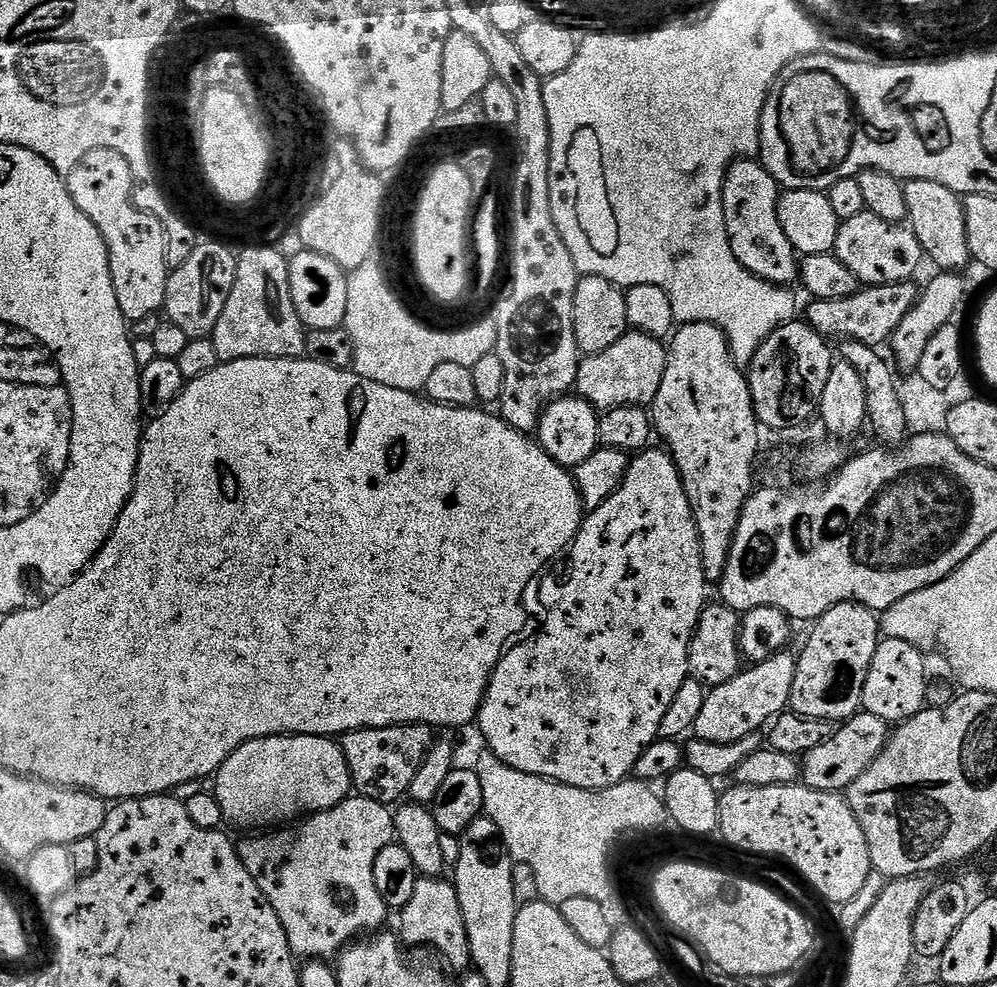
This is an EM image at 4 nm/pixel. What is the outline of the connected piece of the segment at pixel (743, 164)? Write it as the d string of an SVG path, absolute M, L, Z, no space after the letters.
M737 158L732 161L724 178L722 210L734 258L738 258L738 262L742 262L750 274L766 282L792 286L798 280L798 253L782 231L782 222L778 222L781 191L776 179L764 169L759 159Z

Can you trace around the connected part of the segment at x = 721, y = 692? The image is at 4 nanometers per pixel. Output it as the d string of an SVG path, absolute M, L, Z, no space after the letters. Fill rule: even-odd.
M785 650L760 664L753 664L737 672L730 682L715 685L708 692L706 702L702 702L702 711L698 713L698 722L694 729L697 740L716 742L718 744L729 744L738 742L750 734L760 732L765 726L771 725L772 721L788 708L790 690L794 686L794 670L796 669L796 656L791 651Z

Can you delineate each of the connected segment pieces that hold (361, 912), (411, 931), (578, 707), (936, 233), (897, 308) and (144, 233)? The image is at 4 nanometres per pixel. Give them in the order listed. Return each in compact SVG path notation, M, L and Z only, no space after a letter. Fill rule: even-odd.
M353 794L330 810L311 813L300 823L267 834L252 834L249 840L239 841L240 861L250 870L250 878L258 882L258 890L266 894L266 902L274 906L274 914L278 914L278 922L282 922L282 930L286 930L292 955L304 962L328 962L339 957L357 938L385 927L384 919L390 916L390 910L386 902L382 902L378 886L374 886L374 862L378 854L396 840L396 818L389 805Z
M444 878L420 879L418 886L414 886L414 898L410 898L410 902L406 902L406 906L399 909L399 931L405 945L429 944L444 955L443 963L449 969L464 970L469 967L472 958L470 942L466 938L466 922L462 922L462 906L458 906L456 885L449 881L447 884L446 881Z
M649 446L645 448L643 452L639 453L639 455L629 463L628 472L625 474L623 482L618 486L618 490L614 494L610 494L610 498L606 498L606 502L602 502L602 506L598 506L598 510L594 510L585 515L584 522L578 530L576 539L572 541L570 547L567 549L566 557L568 556L568 561L565 562L564 569L562 569L557 576L545 575L543 579L539 581L539 584L541 584L540 589L536 592L536 608L540 611L540 629L537 630L536 637L534 637L533 640L521 639L519 642L513 643L511 647L505 651L504 657L498 662L498 666L490 678L478 717L480 732L484 735L485 742L488 743L485 744L487 751L492 752L502 762L506 762L506 766L514 766L514 770L522 770L522 774L534 774L535 776L542 777L543 780L552 780L555 784L565 784L571 788L591 788L595 790L597 788L609 788L615 784L621 784L623 780L629 779L629 777L632 776L632 771L638 762L638 758L642 758L642 754L645 750L659 737L662 717L666 714L670 702L674 702L674 697L678 694L682 682L686 682L690 678L688 671L688 655L690 654L690 646L692 645L692 636L696 633L700 616L703 614L706 607L704 595L707 594L708 588L710 588L710 582L704 577L704 571L702 570L702 550L700 549L700 539L698 538L698 526L694 522L694 514L690 510L690 502L686 498L686 490L682 486L680 471L676 469L676 463L672 461L672 455L663 447L656 447L657 446Z
M910 180L903 185L906 210L906 224L918 238L925 257L937 264L937 269L959 273L960 268L973 263L970 242L966 238L966 216L964 201L957 192L942 186L942 182Z
M904 281L898 284L867 285L857 289L856 293L848 298L817 300L812 303L804 314L805 321L811 325L820 336L825 338L850 339L862 342L864 345L881 347L891 339L901 324L902 318L916 304L919 289L913 281Z
M99 148L90 150L72 172L67 173L66 183L70 190L70 198L74 198L74 206L82 210L98 226L102 238L106 242L108 261L110 262L110 278L114 282L114 294L118 294L118 306L122 310L124 319L133 322L145 318L146 315L159 313L164 307L166 286L170 275L170 257L168 246L170 237L164 231L164 223L151 212L145 212L134 199L134 181L130 162L118 154L118 150Z

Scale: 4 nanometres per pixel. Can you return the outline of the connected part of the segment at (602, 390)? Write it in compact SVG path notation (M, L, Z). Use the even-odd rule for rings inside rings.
M625 332L614 346L593 356L584 356L578 366L574 385L575 395L590 402L597 410L618 406L651 406L666 374L668 350L664 340L655 340L641 332Z

